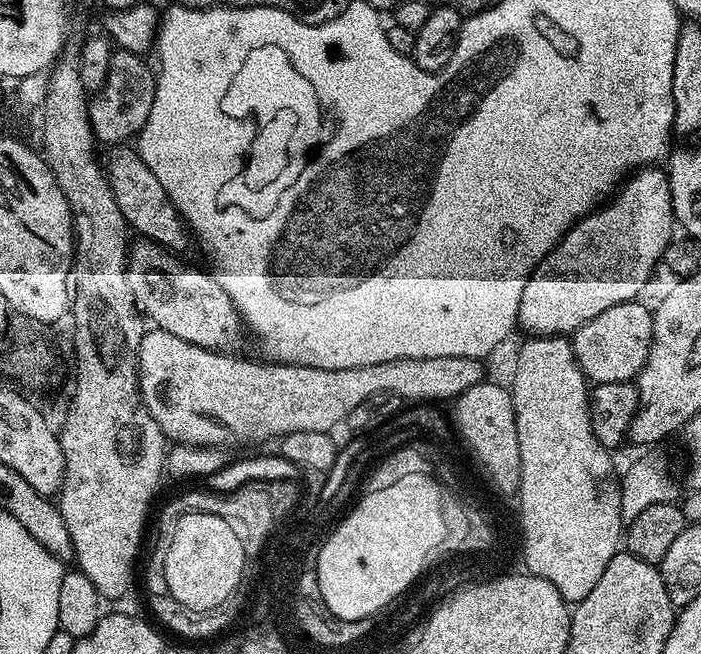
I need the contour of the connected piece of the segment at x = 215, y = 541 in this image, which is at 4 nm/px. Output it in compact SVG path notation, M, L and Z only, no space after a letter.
M223 515L215 522L212 516L190 516L167 539L168 549L164 553L168 595L182 602L182 606L195 612L219 610L235 594L236 587L241 587L239 562L244 548L240 534Z

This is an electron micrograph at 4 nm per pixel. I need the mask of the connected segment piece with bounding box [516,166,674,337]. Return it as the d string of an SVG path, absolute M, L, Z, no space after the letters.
M656 166L633 171L611 200L609 208L597 207L577 220L539 270L532 273L526 290L522 290L522 302L518 302L519 331L528 332L524 334L529 337L571 334L590 318L598 318L602 310L641 295L644 283L674 240L667 175Z

